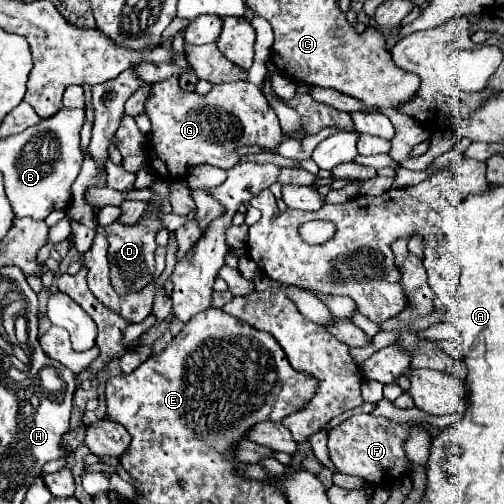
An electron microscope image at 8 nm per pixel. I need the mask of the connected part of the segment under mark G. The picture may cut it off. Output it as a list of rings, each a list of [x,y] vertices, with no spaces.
[[[167,77],[153,85],[145,111],[151,117],[151,133],[147,137],[151,145],[155,143],[151,149],[151,167],[161,179],[169,177],[169,181],[185,179],[189,169],[201,163],[229,169],[239,163],[235,151],[243,145],[265,147],[273,153],[283,139],[277,115],[269,109],[261,89],[249,81],[213,85],[205,97],[199,97],[181,91],[177,77]]]

